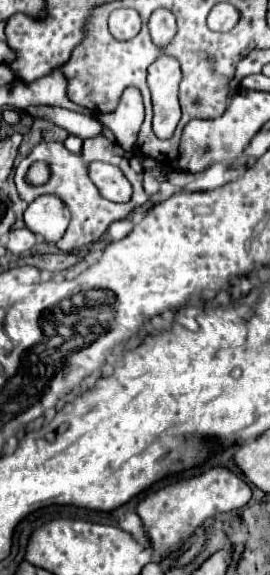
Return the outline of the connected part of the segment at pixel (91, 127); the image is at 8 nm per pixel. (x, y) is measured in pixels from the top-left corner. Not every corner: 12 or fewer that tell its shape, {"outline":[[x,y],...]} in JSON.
{"outline":[[31,107],[81,139],[103,135],[91,115],[57,107]]}

